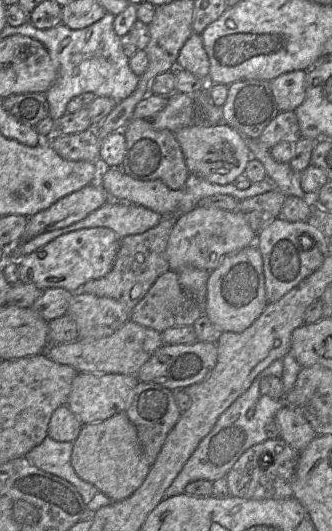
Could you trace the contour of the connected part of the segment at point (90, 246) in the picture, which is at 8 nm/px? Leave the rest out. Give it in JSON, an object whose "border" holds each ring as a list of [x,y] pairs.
{"border":[[[105,227],[79,229],[55,240],[19,259],[19,283],[34,284],[41,290],[63,288],[79,292],[90,280],[104,277],[112,269],[120,245],[114,231]]]}

